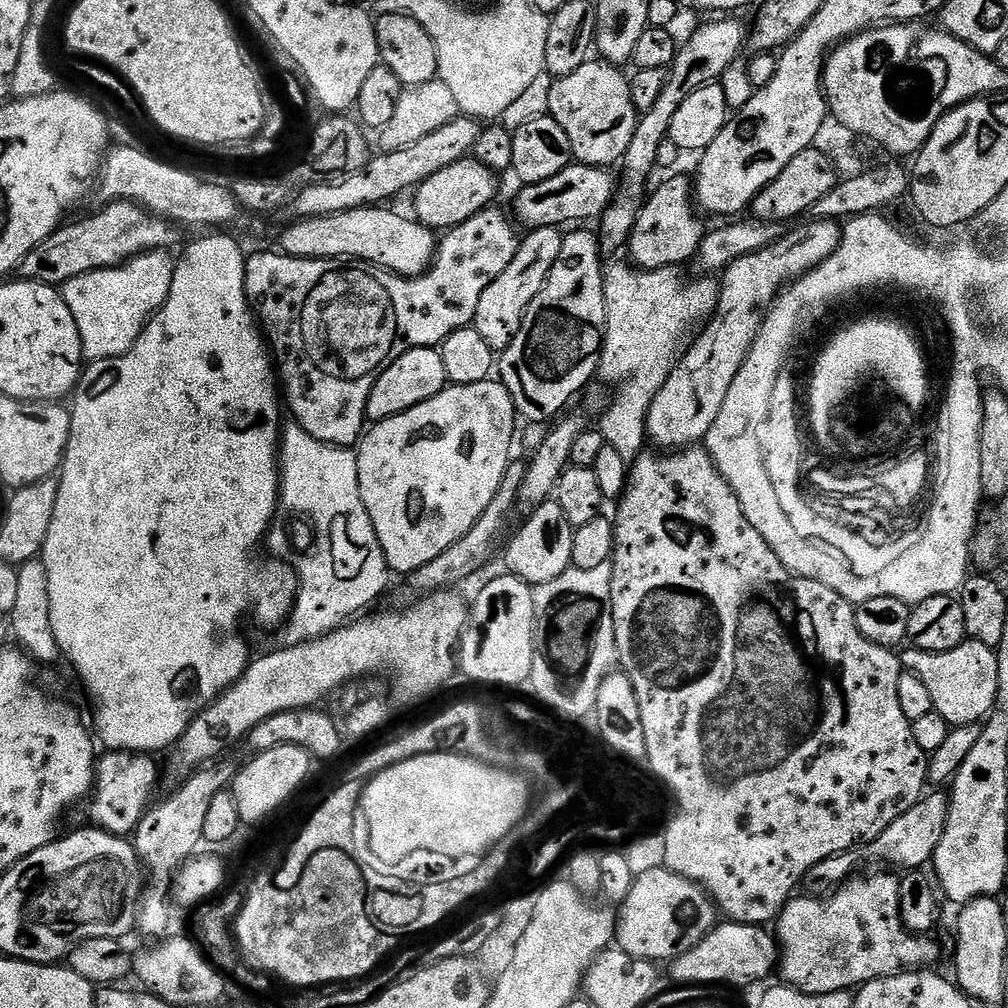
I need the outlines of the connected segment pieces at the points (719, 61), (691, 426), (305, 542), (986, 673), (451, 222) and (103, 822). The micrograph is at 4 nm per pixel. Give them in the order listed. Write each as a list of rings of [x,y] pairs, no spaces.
[[[712,18],[709,24],[704,24],[688,41],[681,43],[676,49],[676,57],[674,62],[668,68],[668,81],[666,86],[662,86],[662,94],[658,94],[658,102],[654,102],[654,106],[650,106],[650,110],[646,110],[637,119],[636,129],[634,130],[634,138],[630,138],[630,146],[626,150],[622,161],[622,168],[625,168],[624,177],[619,177],[618,187],[612,197],[612,202],[608,209],[604,211],[604,215],[599,217],[598,235],[600,237],[600,246],[605,253],[616,252],[619,248],[623,249],[627,245],[628,237],[634,230],[634,222],[638,218],[640,209],[644,207],[646,199],[646,191],[644,187],[648,184],[648,175],[656,168],[656,159],[660,156],[660,147],[666,144],[668,140],[668,131],[670,130],[670,121],[674,119],[674,113],[678,111],[678,106],[682,106],[682,102],[686,102],[686,98],[690,98],[690,94],[694,94],[694,90],[698,90],[704,84],[710,84],[719,81],[720,75],[726,70],[726,66],[730,66],[741,55],[740,51],[746,48],[746,28],[736,21],[736,18]]]
[[[812,218],[809,221],[809,224],[797,223],[795,225],[797,228],[793,232],[785,231],[780,239],[770,247],[758,250],[754,254],[746,254],[724,269],[722,279],[719,281],[719,300],[716,311],[712,313],[706,326],[699,329],[701,330],[700,337],[692,345],[687,345],[688,353],[685,351],[679,357],[676,368],[666,379],[666,384],[662,386],[662,390],[658,391],[658,396],[654,398],[649,408],[647,439],[652,444],[656,443],[653,445],[657,449],[679,450],[699,445],[705,439],[710,426],[714,426],[715,419],[718,418],[722,402],[726,401],[726,394],[730,391],[735,375],[740,372],[740,367],[745,362],[760,332],[760,326],[766,313],[772,307],[772,301],[780,295],[785,285],[801,276],[808,275],[813,268],[834,254],[834,250],[840,245],[841,225],[835,220]]]
[[[288,422],[283,425],[280,433],[278,467],[280,490],[286,490],[286,500],[290,500],[292,506],[300,506],[300,502],[306,502],[306,506],[310,506],[310,510],[292,510],[292,514],[275,514],[266,537],[266,546],[274,546],[274,550],[286,546],[289,557],[310,556],[312,562],[316,562],[316,566],[312,568],[302,568],[302,573],[306,574],[299,576],[300,588],[296,591],[296,604],[282,625],[283,643],[287,646],[298,646],[344,627],[357,614],[363,613],[360,612],[363,608],[371,609],[371,604],[388,588],[390,569],[376,537],[374,522],[370,522],[366,502],[362,502],[358,462],[356,452],[352,448],[339,448],[322,442],[306,434],[306,430],[302,430],[300,424]]]
[[[968,638],[963,644],[945,652],[927,652],[913,646],[908,650],[902,656],[903,667],[922,678],[922,682],[926,682],[934,711],[942,714],[948,724],[979,724],[995,708],[998,694],[998,658],[993,649]]]
[[[475,158],[456,161],[453,165],[446,166],[444,170],[432,174],[430,178],[426,178],[426,182],[422,182],[414,189],[415,219],[433,230],[457,228],[495,201],[492,199],[496,196],[496,180],[497,173]]]
[[[115,750],[105,751],[97,759],[96,782],[87,801],[88,816],[92,819],[89,821],[95,827],[122,837],[127,837],[136,831],[144,813],[153,803],[152,795],[160,784],[160,768],[152,760],[155,759],[148,754]]]

